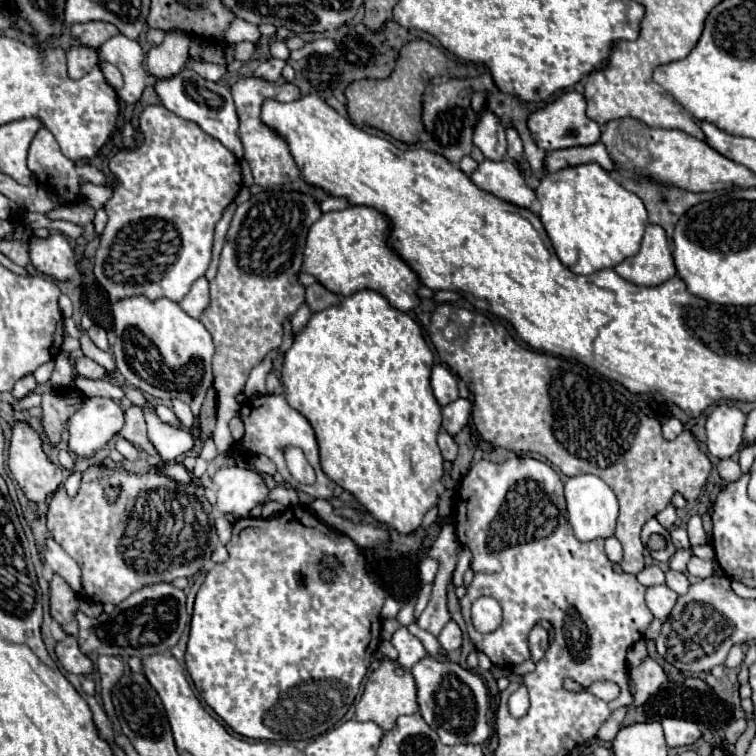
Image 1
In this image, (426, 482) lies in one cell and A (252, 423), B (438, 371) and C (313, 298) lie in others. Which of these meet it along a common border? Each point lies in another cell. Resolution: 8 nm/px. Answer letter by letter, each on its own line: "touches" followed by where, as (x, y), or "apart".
A: touches (315, 438)
B: touches (432, 388)
C: touches (328, 306)

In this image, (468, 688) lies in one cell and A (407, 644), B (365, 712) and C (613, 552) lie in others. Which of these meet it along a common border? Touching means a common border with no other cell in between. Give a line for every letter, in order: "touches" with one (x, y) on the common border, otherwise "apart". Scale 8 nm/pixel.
A: touches (417, 661)
B: touches (416, 690)
C: apart

